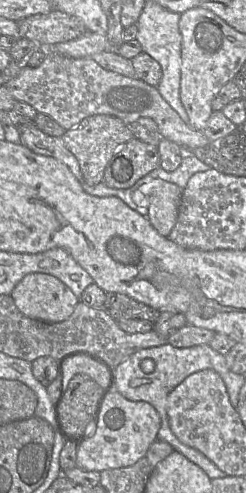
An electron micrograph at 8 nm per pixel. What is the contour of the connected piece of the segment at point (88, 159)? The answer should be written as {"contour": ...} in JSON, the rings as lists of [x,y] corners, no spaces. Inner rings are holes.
{"contour":[[[103,114],[85,118],[62,136],[66,148],[77,158],[83,178],[89,185],[97,185],[104,180],[106,166],[113,155],[134,138],[129,125],[117,117]]]}

